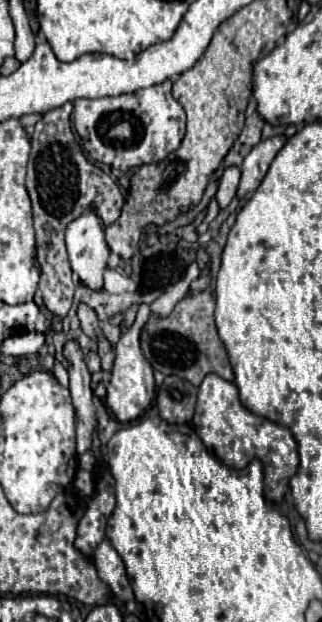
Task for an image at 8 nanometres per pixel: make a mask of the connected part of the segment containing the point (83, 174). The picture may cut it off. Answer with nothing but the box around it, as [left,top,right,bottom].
[26,103,124,319]

